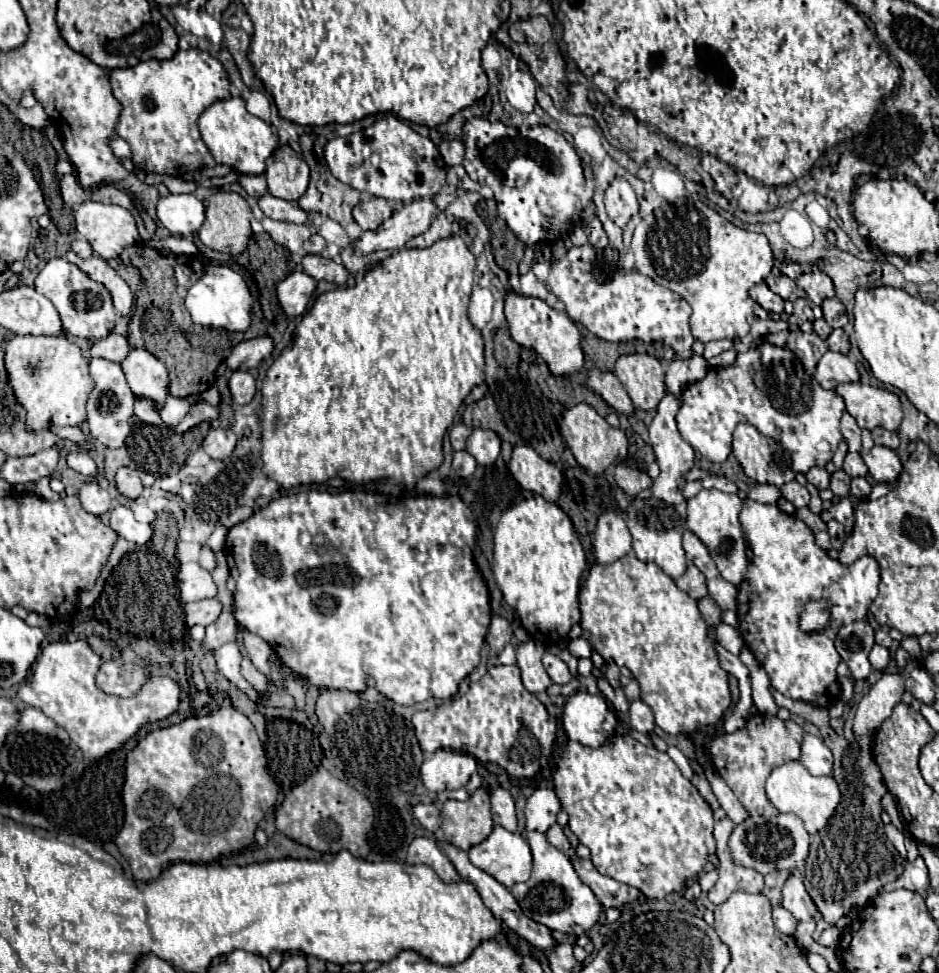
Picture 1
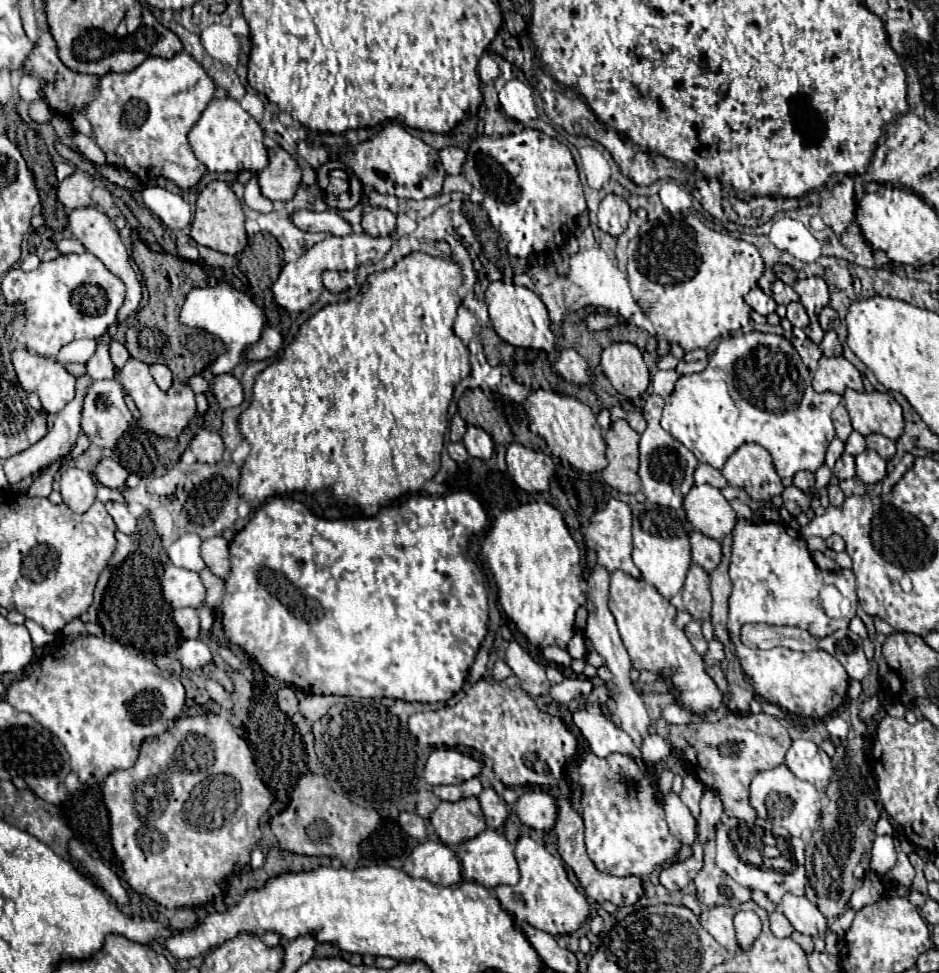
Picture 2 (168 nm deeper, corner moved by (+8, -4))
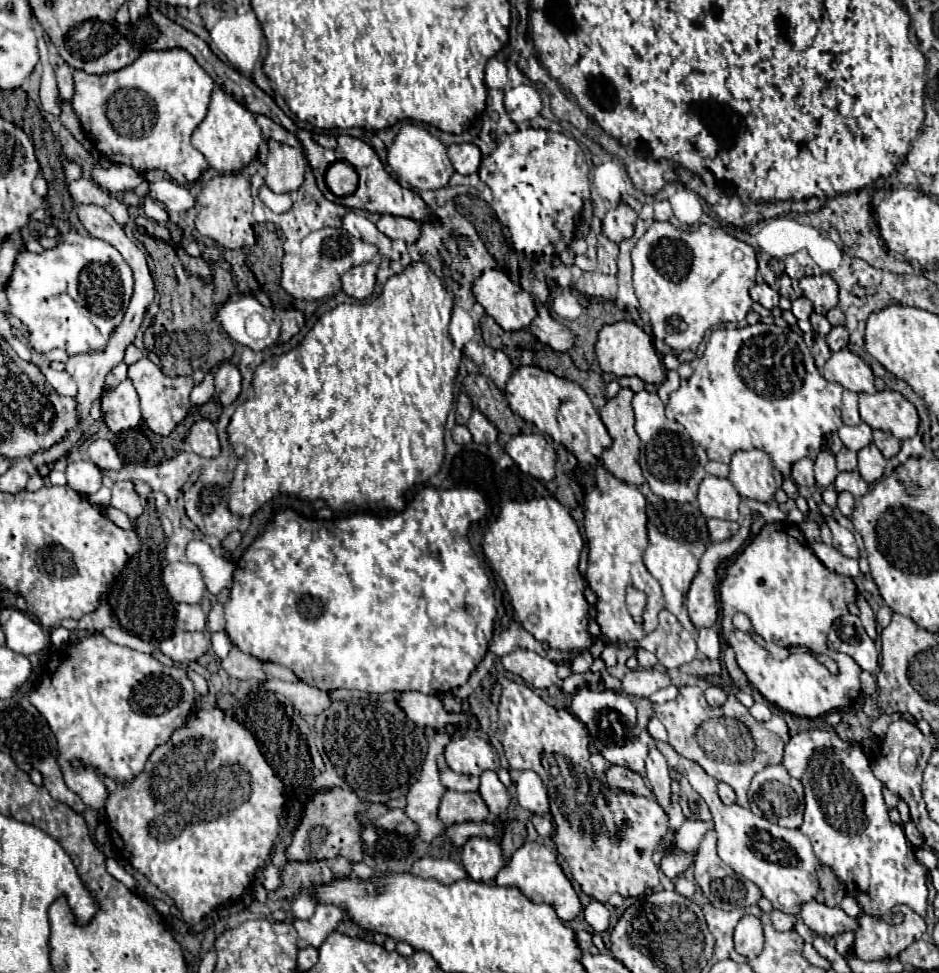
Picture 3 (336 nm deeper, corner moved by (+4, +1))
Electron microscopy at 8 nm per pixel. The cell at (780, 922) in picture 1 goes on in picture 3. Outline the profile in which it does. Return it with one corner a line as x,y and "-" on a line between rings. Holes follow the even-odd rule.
779,910
771,912
771,922
773,922
773,928
777,932
789,932
789,930
793,930
795,920
797,918
791,916
791,914
785,914
785,912
779,912

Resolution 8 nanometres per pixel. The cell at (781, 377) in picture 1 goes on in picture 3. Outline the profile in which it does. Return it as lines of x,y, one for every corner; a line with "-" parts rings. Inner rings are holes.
757,322
753,326
745,326
745,328
717,328
711,332
709,336
709,342
707,342
707,348
705,348
705,354
699,358
697,366
695,366
695,372
689,380
681,380
681,386
677,392
671,394
669,398
669,406
665,408
667,410
667,416
675,418
679,424
685,426
685,430
689,432
691,440
697,442
709,456
709,460
717,460
717,462
725,462
729,464
731,462
731,456
737,452
737,450
751,450
751,448
759,448
763,452
769,454
773,466
785,476
789,478
791,476
791,466
801,460
801,458
811,458
815,460
815,456
819,454
821,446
823,446
823,438
829,434
829,432
837,432
843,422
841,422
841,392
843,392
843,386
837,384
837,382
829,382
825,380
815,362
813,362
813,356
809,352
809,348
805,346
803,338
793,332
793,330
787,330
787,328
779,328
779,326
767,326
763,322

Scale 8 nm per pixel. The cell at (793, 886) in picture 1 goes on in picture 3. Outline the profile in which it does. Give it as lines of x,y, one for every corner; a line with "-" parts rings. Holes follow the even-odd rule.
811,900
807,904
803,904
801,908
801,918
805,920
805,924
819,936
837,936
843,932
855,932
857,930
857,918
845,914
839,906
825,906
819,904
817,900

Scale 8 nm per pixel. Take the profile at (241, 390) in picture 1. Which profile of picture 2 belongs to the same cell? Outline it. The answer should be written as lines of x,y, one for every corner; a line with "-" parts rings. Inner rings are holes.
231,373
219,375
219,377
215,377
213,395
217,397
217,403
219,403
221,409
237,407
237,405
243,403
243,387
241,387
241,381
235,379

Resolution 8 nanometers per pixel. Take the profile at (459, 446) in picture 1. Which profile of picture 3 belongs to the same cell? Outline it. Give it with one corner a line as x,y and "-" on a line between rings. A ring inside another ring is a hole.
459,394
459,398
457,398
457,424
465,424
467,420
469,420
469,416
471,416
471,400
467,398
467,394

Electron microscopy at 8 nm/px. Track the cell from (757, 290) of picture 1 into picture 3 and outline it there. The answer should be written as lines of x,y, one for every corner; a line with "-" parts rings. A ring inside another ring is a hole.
766,283
756,284
749,290
749,293
753,301
760,303
769,310
779,305
779,293

